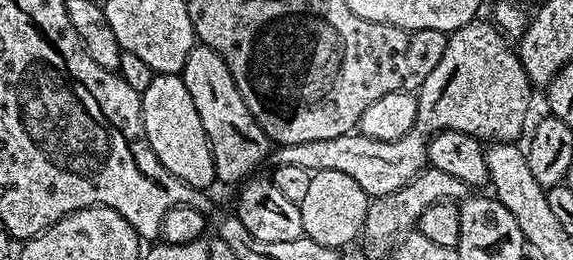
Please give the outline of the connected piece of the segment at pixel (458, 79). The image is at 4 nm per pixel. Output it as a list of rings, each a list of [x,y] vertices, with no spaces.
[[[481,18],[471,24],[464,24],[449,36],[447,50],[439,58],[439,66],[427,74],[421,84],[417,97],[417,120],[407,134],[398,140],[372,140],[356,131],[343,134],[339,138],[319,138],[319,142],[299,142],[274,147],[271,152],[272,163],[276,166],[303,166],[310,174],[323,170],[339,170],[363,186],[370,198],[386,196],[411,182],[427,164],[427,137],[435,132],[459,130],[463,134],[476,136],[482,142],[520,141],[521,127],[529,112],[529,91],[531,85],[517,57],[514,45],[503,35],[500,28],[492,22],[484,24]]]

